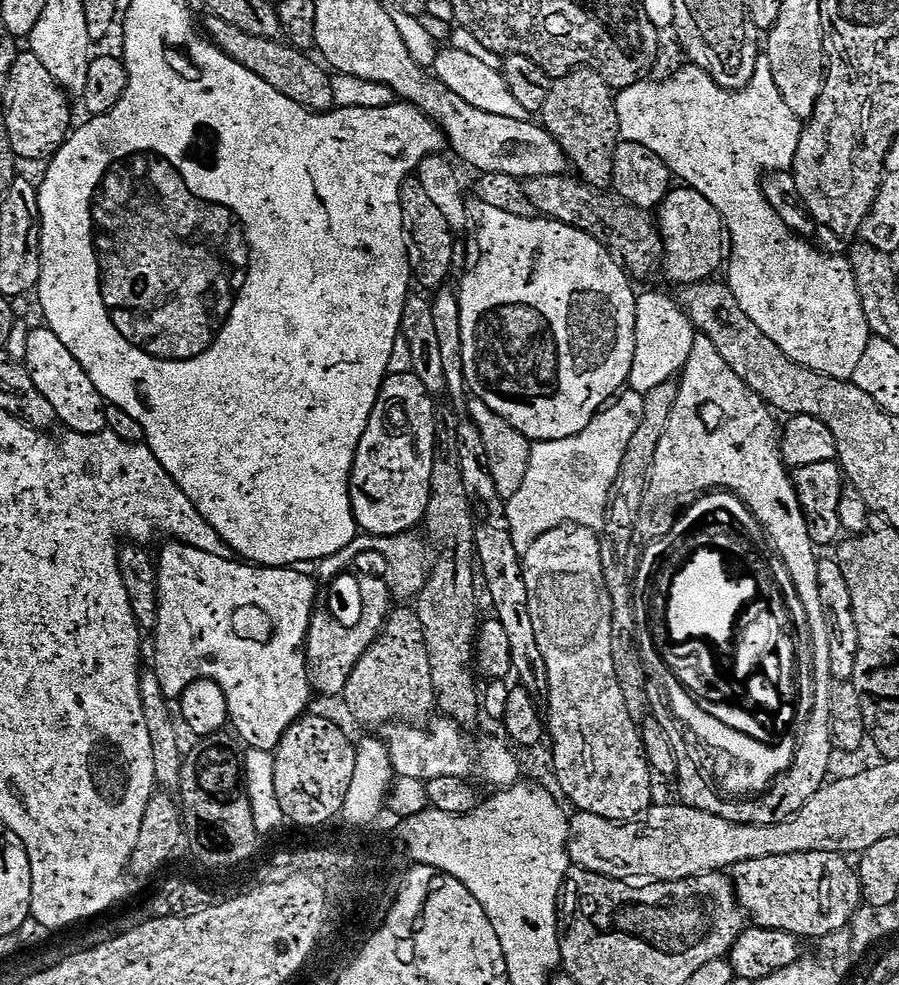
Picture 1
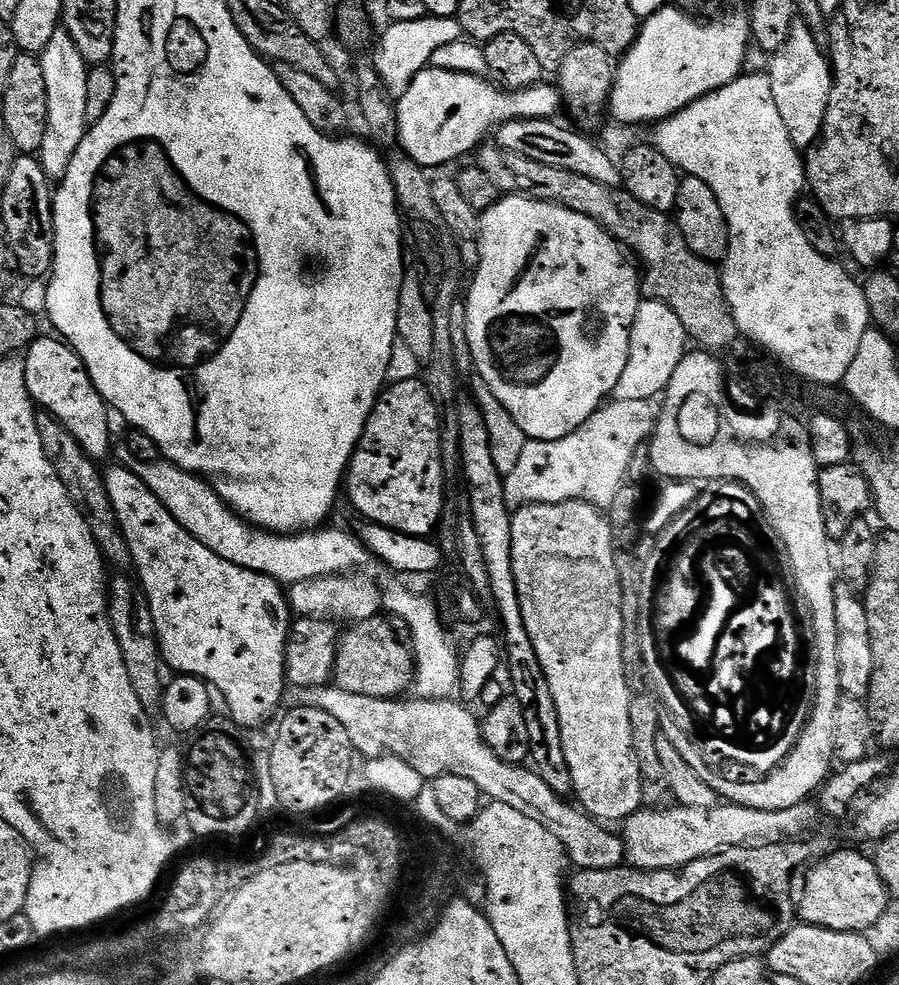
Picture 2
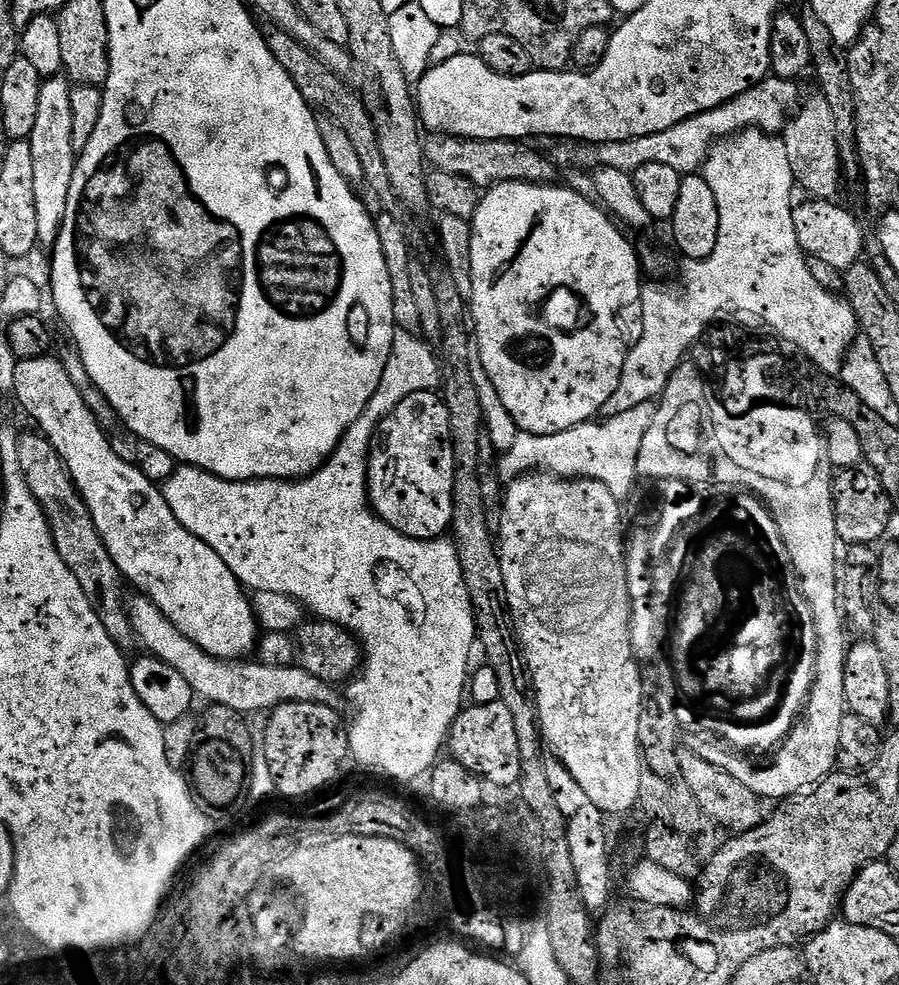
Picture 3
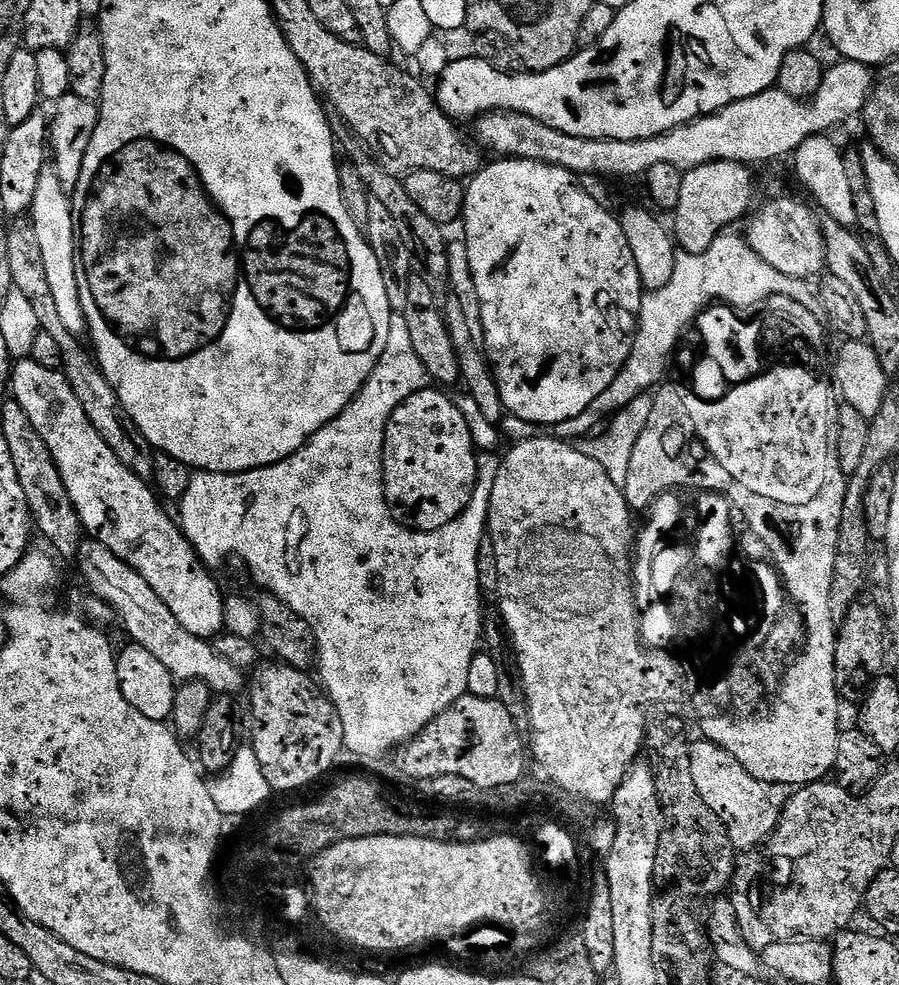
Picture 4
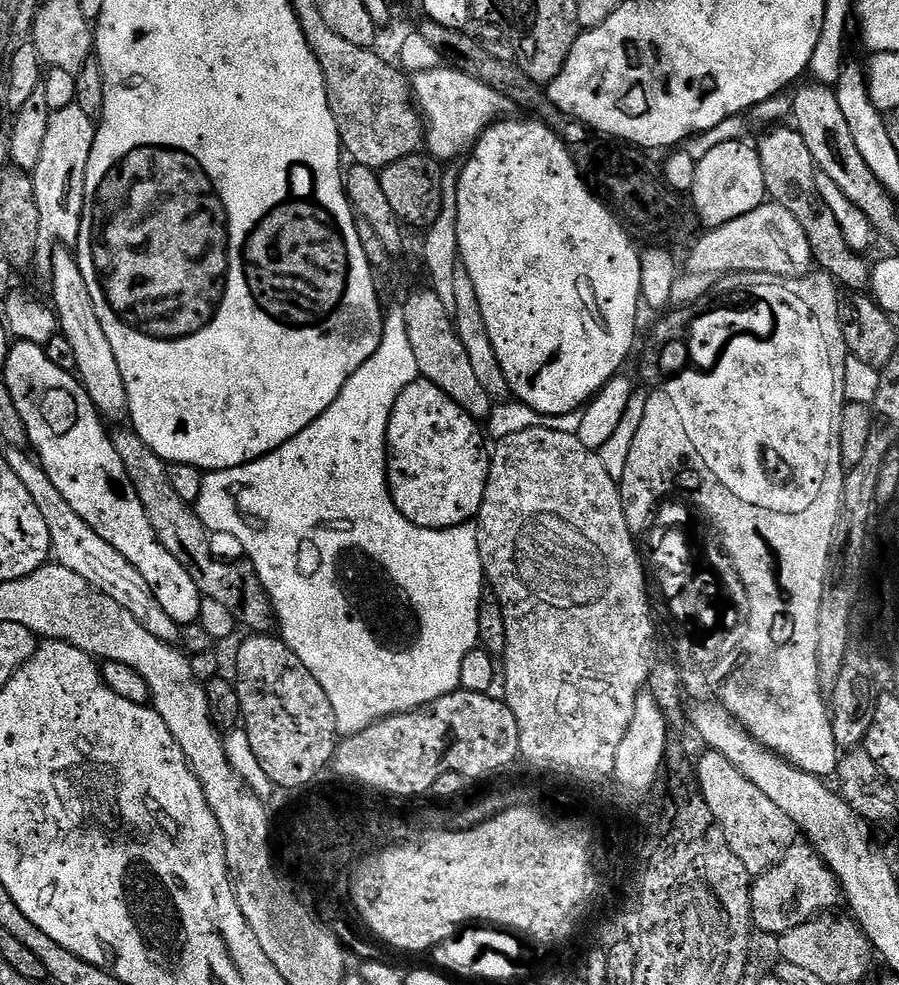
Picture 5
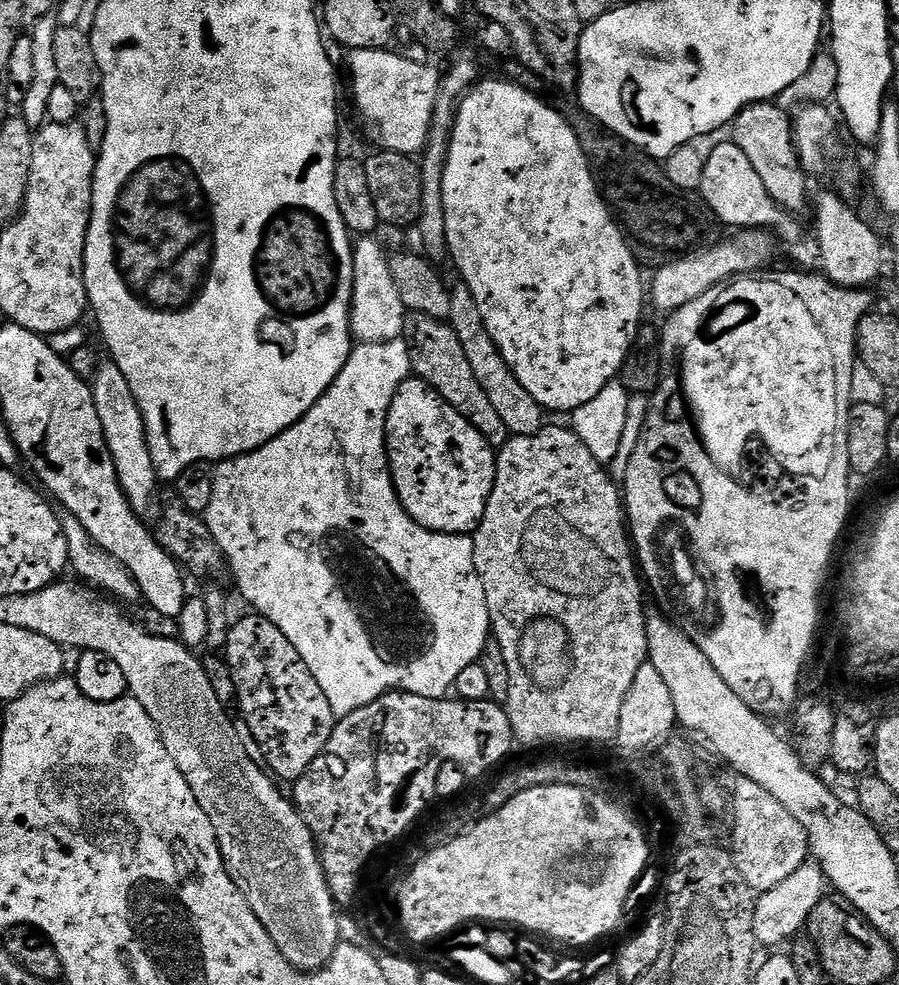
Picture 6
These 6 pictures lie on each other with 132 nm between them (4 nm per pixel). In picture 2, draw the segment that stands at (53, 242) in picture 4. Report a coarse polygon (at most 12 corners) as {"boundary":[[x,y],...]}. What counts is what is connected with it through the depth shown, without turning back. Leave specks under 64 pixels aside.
{"boundary":[[58,30],[38,56],[46,134],[38,159],[59,182],[88,132],[90,65]]}

